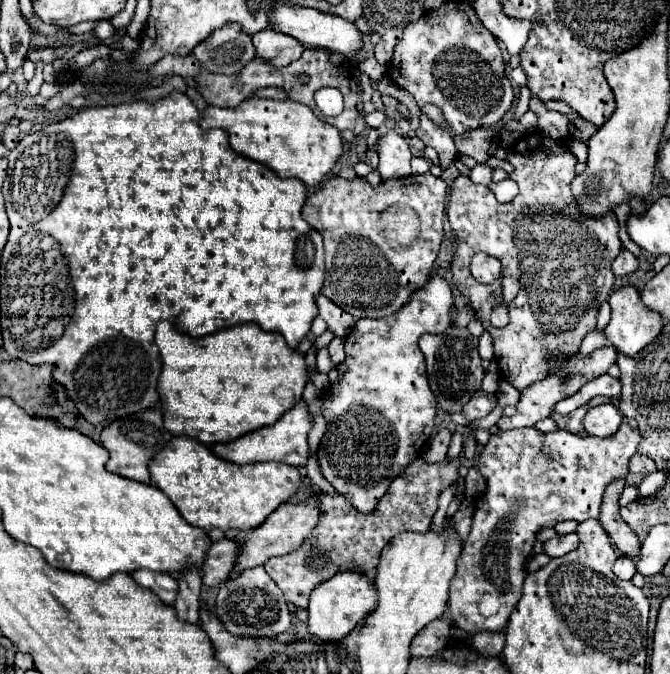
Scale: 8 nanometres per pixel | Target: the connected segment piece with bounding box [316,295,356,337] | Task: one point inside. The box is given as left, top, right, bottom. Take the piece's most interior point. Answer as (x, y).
(339, 322)

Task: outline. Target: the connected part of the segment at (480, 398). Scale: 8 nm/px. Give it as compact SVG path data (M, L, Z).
M480 391L466 403L466 409L462 409L462 413L468 421L476 421L476 419L486 417L494 407L496 407L496 397Z

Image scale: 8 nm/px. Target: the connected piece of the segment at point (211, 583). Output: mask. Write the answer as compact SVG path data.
M222 539L212 543L206 553L206 561L200 567L202 583L206 587L216 587L222 581L226 581L228 575L232 573L236 553L238 553L238 543L234 543L232 539Z

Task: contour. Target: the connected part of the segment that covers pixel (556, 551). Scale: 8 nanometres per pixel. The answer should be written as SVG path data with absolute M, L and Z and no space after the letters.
M570 533L570 535L556 535L554 539L548 539L544 543L544 553L548 557L562 557L570 551L574 551L578 547L578 535Z

